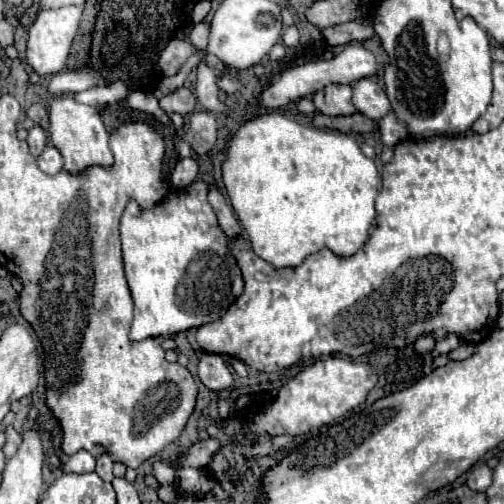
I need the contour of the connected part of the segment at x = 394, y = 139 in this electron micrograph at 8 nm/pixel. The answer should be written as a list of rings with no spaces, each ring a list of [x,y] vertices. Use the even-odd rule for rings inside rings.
[[[392,111],[378,123],[378,129],[380,129],[382,145],[386,145],[386,147],[394,147],[396,143],[400,143],[408,137],[406,127],[396,119],[396,115]]]

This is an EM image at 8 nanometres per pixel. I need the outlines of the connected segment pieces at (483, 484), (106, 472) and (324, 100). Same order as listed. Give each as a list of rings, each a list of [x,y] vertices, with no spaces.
[[[482,463],[482,465],[476,465],[470,473],[468,473],[468,479],[466,479],[466,485],[472,489],[472,491],[480,491],[484,493],[492,483],[492,471]]]
[[[102,453],[98,459],[96,459],[96,473],[104,479],[104,481],[112,481],[114,475],[112,475],[112,459],[108,453]]]
[[[330,83],[322,91],[316,91],[312,97],[316,111],[324,115],[354,115],[356,107],[352,105],[352,87]]]

